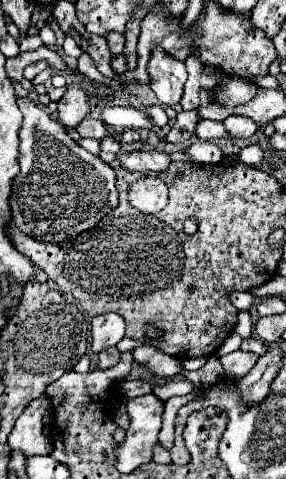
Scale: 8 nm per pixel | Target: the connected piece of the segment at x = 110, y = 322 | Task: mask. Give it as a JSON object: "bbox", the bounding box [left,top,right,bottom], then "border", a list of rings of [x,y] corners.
{"bbox":[91,313,125,353],"border":[[[105,313],[105,315],[97,315],[91,321],[91,345],[93,351],[99,353],[105,347],[117,345],[123,339],[125,333],[125,321],[121,315],[117,313]]]}

